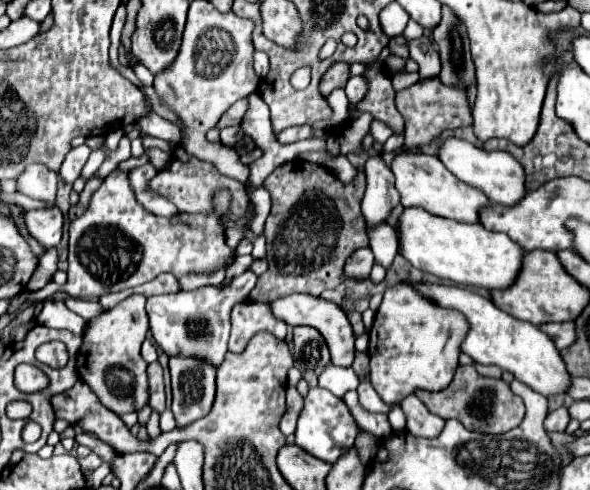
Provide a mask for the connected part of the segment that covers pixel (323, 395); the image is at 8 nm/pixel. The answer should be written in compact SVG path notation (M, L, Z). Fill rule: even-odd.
M311 388L305 398L305 408L297 422L295 444L305 452L309 452L311 456L335 464L337 458L341 458L353 446L355 436L357 436L357 424L345 402L323 388Z

